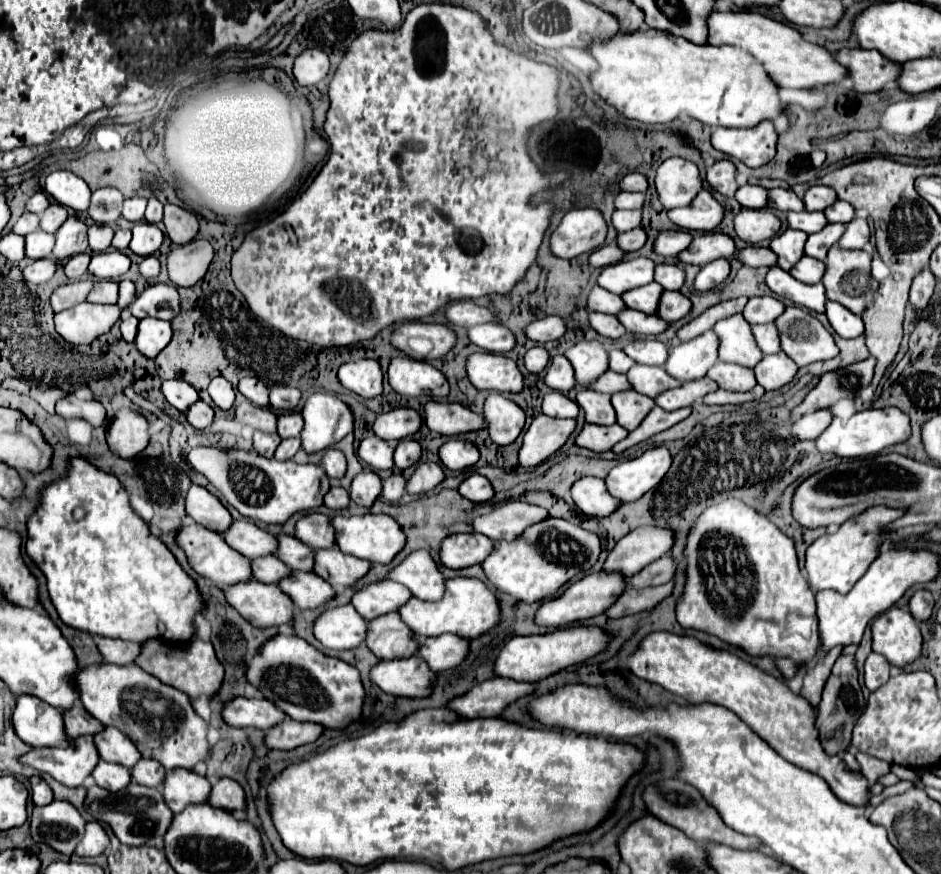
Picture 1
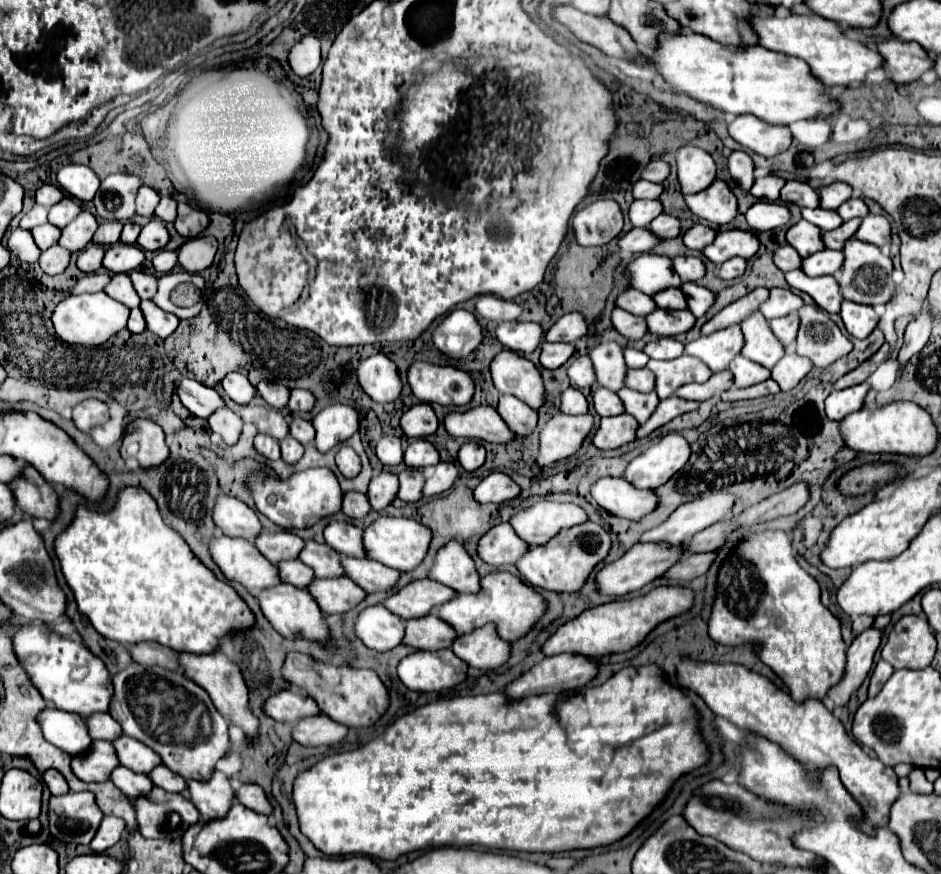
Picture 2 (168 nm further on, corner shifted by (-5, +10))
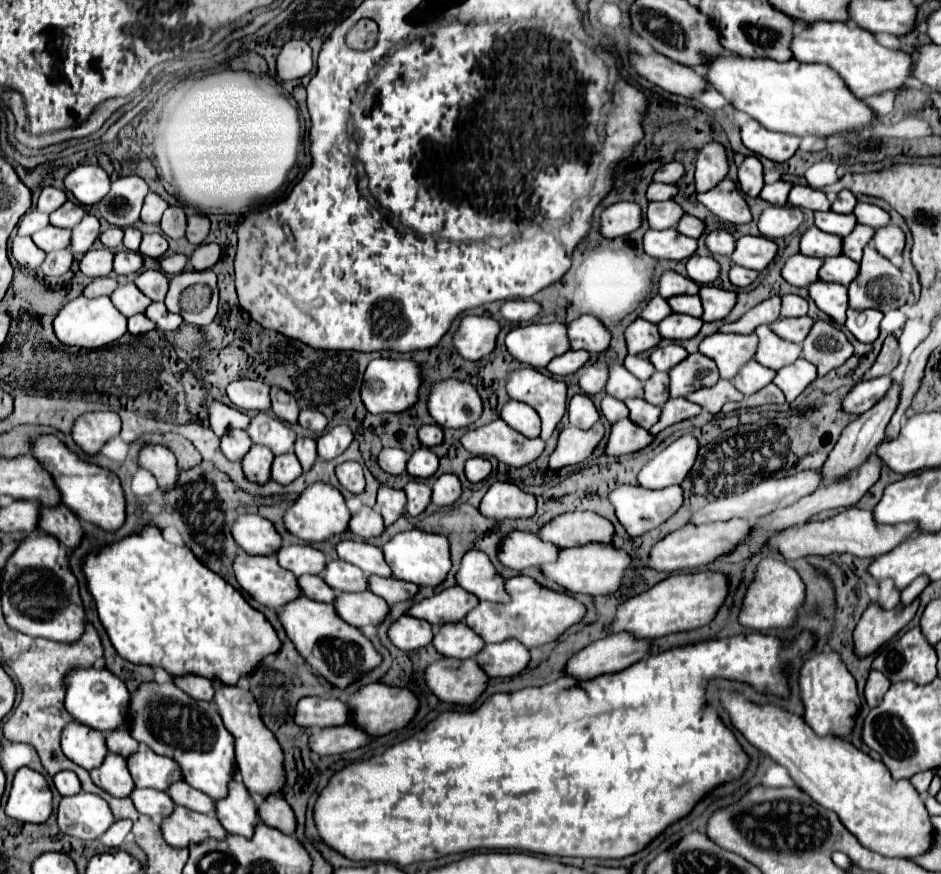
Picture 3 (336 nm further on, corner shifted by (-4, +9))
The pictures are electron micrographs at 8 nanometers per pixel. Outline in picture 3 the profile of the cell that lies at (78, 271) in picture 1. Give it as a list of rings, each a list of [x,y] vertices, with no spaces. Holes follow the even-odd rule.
[[[108,248],[88,250],[80,260],[80,270],[90,278],[108,276],[112,272],[112,260],[114,260],[114,252]]]

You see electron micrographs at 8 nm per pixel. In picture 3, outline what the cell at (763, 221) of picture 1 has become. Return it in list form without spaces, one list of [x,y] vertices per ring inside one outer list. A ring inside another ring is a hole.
[[[770,206],[762,212],[758,228],[766,238],[784,238],[798,230],[804,222],[804,214],[794,206]]]

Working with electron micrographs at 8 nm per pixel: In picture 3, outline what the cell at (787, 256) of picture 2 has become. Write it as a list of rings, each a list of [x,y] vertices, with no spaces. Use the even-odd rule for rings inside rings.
[[[794,254],[782,268],[782,276],[798,288],[806,288],[808,284],[818,282],[818,270],[822,268],[822,258],[810,258],[802,254]]]

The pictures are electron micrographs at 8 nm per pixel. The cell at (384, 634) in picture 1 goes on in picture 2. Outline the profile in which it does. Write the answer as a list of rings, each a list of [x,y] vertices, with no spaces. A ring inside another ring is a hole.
[[[429,613],[423,617],[405,619],[405,635],[401,639],[401,645],[435,651],[441,647],[449,647],[449,643],[453,643],[453,635],[457,635],[453,627],[437,619],[437,615]]]

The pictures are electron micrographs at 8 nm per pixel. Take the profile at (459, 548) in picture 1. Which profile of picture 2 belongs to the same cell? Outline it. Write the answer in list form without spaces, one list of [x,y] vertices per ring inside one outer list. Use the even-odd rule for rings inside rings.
[[[501,523],[489,529],[477,543],[477,555],[489,565],[505,565],[515,563],[525,547],[529,547],[523,539],[517,537],[509,523]]]

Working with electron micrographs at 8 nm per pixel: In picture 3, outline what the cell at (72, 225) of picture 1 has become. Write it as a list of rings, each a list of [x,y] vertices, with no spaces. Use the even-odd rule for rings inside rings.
[[[86,214],[84,220],[72,230],[72,248],[70,248],[70,252],[76,254],[76,256],[86,254],[94,246],[96,238],[100,234],[98,228],[100,228],[98,218],[92,216],[92,214]]]

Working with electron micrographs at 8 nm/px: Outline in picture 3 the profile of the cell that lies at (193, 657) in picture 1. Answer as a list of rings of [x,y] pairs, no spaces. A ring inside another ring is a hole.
[[[214,680],[214,690],[216,690],[216,706],[224,720],[224,726],[236,738],[236,764],[244,778],[244,786],[250,792],[260,794],[262,798],[282,796],[286,786],[284,754],[280,744],[274,740],[272,732],[260,720],[260,712],[254,696],[250,692],[244,692],[238,686],[224,686],[218,680]]]

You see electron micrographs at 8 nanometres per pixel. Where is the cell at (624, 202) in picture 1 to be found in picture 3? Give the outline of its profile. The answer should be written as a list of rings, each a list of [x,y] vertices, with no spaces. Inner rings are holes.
[[[652,182],[646,196],[648,200],[670,200],[678,194],[678,188],[674,184],[660,184],[660,182]]]

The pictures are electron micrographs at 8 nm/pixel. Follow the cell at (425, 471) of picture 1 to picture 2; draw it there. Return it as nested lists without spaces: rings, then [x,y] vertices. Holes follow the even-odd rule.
[[[437,463],[433,467],[433,475],[429,479],[425,479],[425,487],[423,487],[423,495],[425,497],[433,497],[439,495],[443,491],[447,491],[453,481],[457,479],[457,467],[453,463]]]

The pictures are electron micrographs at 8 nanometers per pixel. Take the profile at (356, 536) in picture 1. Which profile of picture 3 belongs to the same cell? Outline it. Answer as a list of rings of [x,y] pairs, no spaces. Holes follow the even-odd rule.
[[[422,530],[400,532],[382,550],[384,550],[384,558],[386,558],[388,566],[394,572],[394,578],[414,582],[420,586],[428,586],[428,588],[440,586],[452,568],[448,538],[440,536],[440,534],[430,534],[430,532],[422,532]]]

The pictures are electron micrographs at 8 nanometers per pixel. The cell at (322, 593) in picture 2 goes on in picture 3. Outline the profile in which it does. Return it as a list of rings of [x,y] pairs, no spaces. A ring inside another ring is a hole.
[[[338,592],[336,596],[336,612],[356,628],[366,628],[366,626],[380,626],[384,618],[390,612],[390,606],[376,594],[372,592],[356,592],[356,594],[344,594]]]

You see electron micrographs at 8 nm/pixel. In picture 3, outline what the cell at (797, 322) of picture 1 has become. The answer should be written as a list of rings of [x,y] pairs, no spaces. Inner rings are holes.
[[[818,320],[804,340],[802,352],[804,358],[818,368],[818,376],[826,376],[830,370],[842,366],[852,356],[854,348],[842,330]]]

